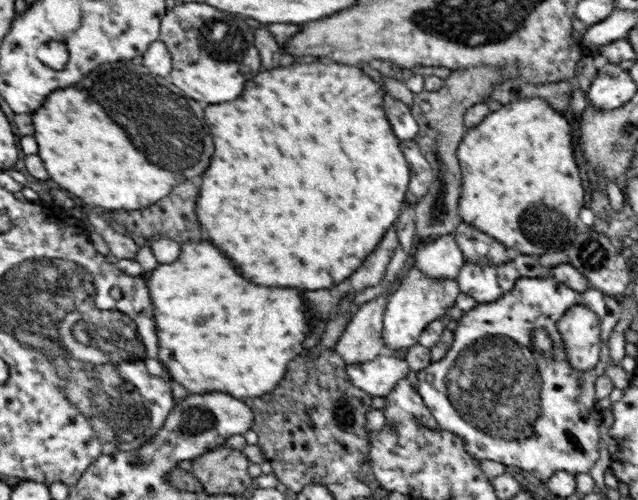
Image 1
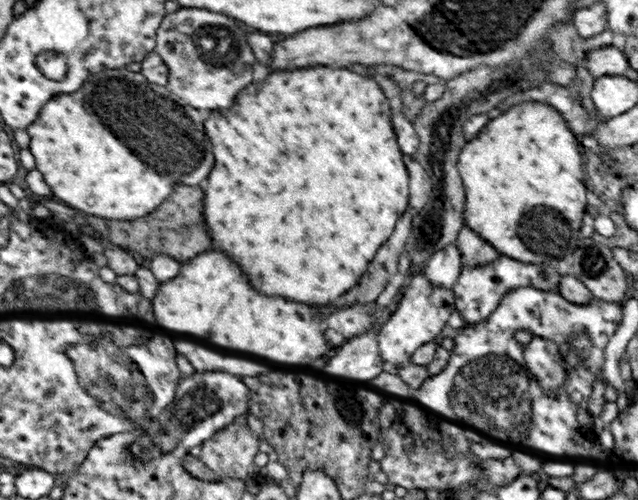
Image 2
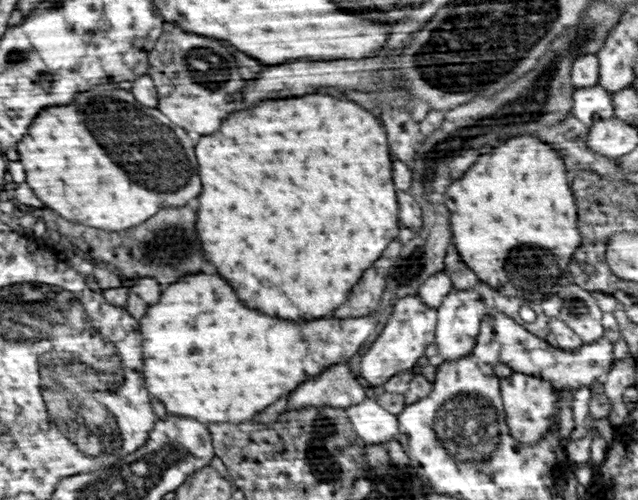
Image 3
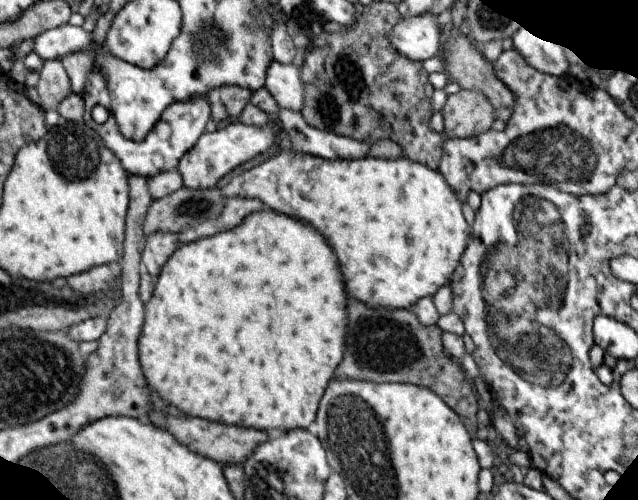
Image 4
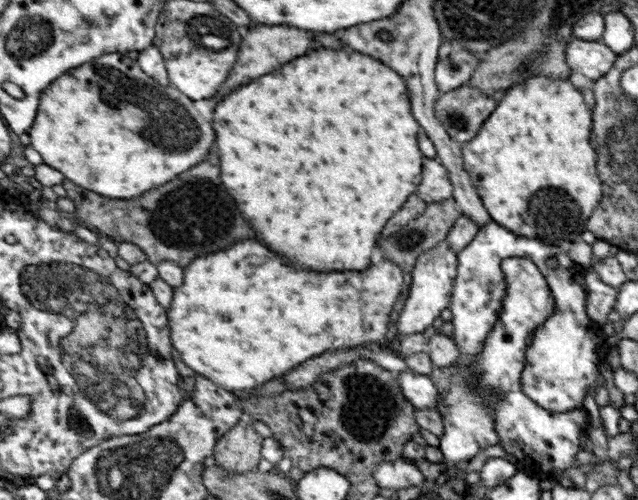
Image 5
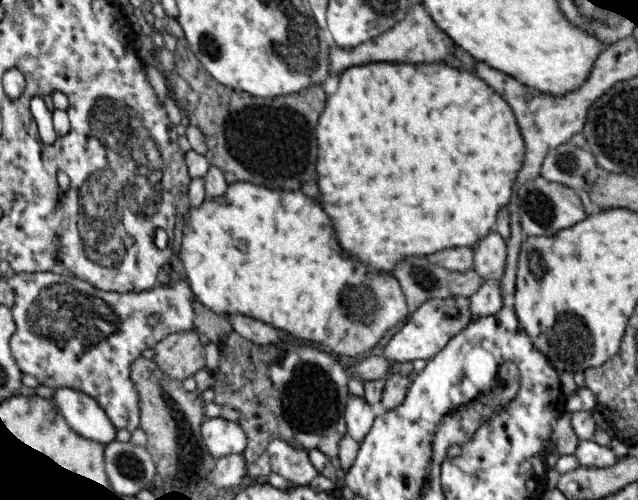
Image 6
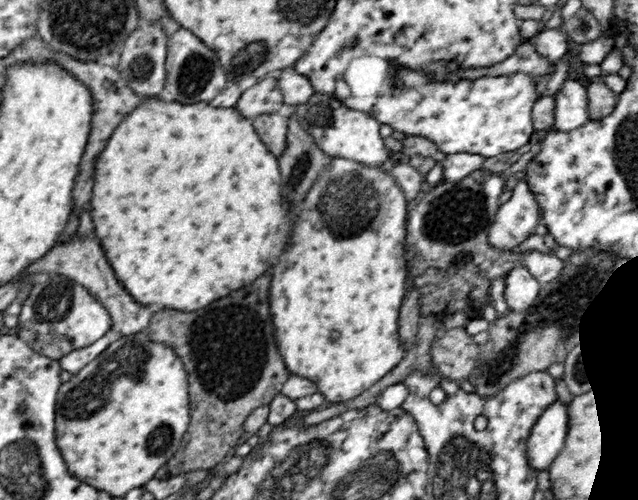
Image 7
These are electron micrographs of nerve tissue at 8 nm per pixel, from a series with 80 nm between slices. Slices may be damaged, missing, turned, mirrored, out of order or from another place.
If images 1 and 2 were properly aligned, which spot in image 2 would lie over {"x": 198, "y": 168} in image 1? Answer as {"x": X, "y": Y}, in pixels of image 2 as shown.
{"x": 196, "y": 176}

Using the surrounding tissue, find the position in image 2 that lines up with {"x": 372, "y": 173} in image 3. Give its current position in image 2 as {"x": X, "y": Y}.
{"x": 383, "y": 142}

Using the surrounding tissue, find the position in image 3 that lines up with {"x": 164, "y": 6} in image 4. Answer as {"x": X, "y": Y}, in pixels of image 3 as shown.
{"x": 524, "y": 439}

